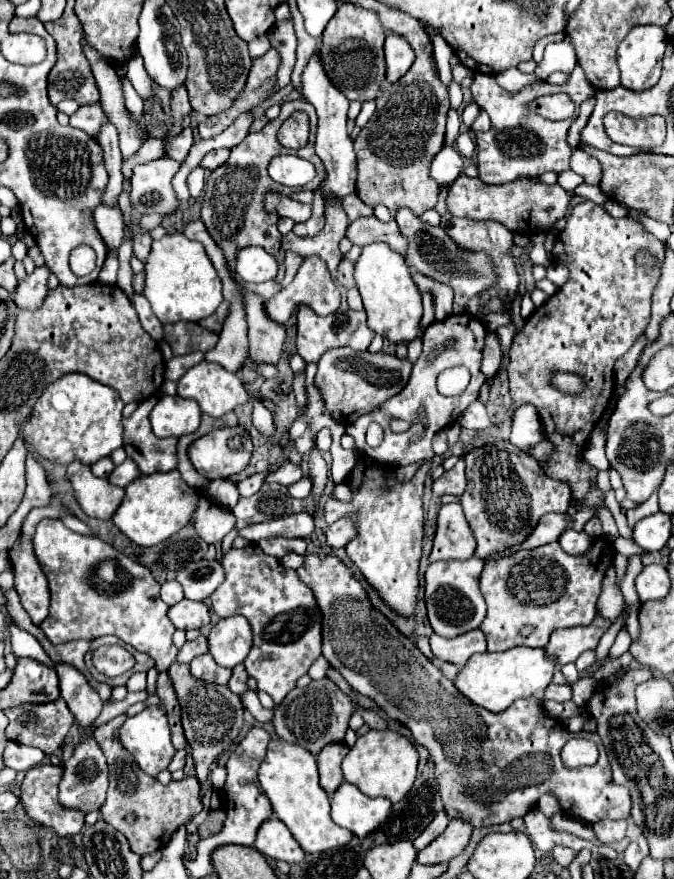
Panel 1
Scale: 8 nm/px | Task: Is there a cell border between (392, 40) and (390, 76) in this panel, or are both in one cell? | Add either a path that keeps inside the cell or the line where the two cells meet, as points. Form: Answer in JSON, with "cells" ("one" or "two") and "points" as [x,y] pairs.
{"cells":"one","points":[[391,58]]}

